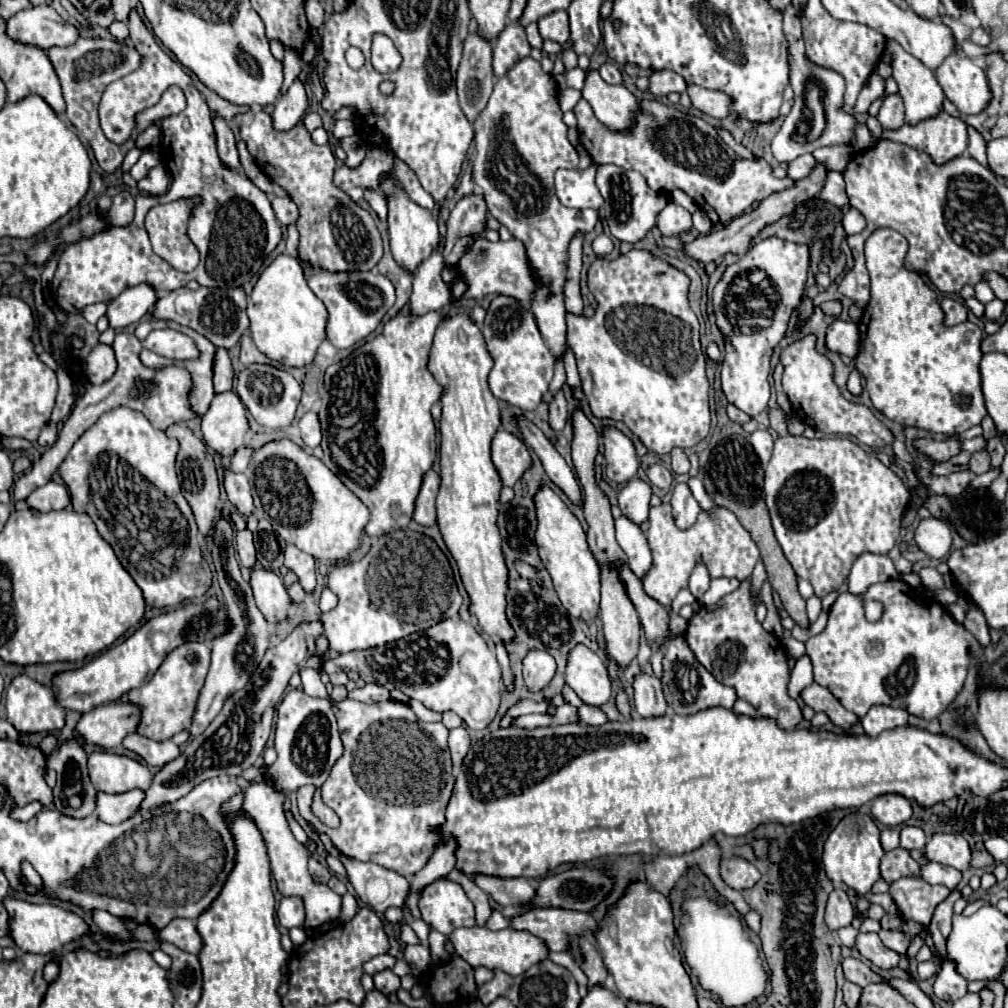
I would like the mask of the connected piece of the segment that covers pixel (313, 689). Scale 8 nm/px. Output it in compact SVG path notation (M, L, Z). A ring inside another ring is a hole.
M313 668L301 670L301 680L303 680L303 684L301 684L301 686L303 686L303 692L305 692L305 694L329 700L327 688L325 688L325 684L321 682L321 678L319 678L319 672L317 672L317 670L313 670Z

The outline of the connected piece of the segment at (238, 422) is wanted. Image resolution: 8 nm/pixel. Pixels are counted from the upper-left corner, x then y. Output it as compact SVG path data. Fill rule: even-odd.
M233 392L215 394L209 410L203 414L203 440L221 456L231 456L245 444L249 424L245 408Z

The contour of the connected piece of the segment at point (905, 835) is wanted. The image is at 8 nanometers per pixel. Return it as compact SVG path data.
M905 826L901 830L901 848L905 850L923 850L927 844L925 840L925 834L921 828L915 828L915 826Z

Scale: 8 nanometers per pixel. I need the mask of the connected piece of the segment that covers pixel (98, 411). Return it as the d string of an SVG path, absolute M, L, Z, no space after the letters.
M117 332L115 336L115 342L113 342L113 350L115 350L115 356L117 356L117 372L113 374L111 380L95 386L95 384L89 384L85 394L81 398L77 398L75 402L75 408L69 416L69 420L63 424L61 432L59 432L59 438L57 442L43 452L41 460L37 464L33 464L31 472L23 474L21 478L17 478L15 486L13 486L13 498L15 500L25 500L35 488L47 484L51 480L51 474L59 468L59 464L63 462L63 458L67 456L67 452L71 450L71 446L75 444L75 440L91 426L95 424L95 420L117 408L117 406L129 406L141 414L147 416L147 420L151 420L151 424L159 430L167 430L167 426L171 424L177 424L177 422L185 422L185 420L191 420L191 418L197 418L197 414L193 412L191 404L189 404L189 392L191 392L191 374L183 368L183 366L163 366L163 368L149 368L141 362L139 354L141 354L141 342L137 340L135 334L131 332Z

